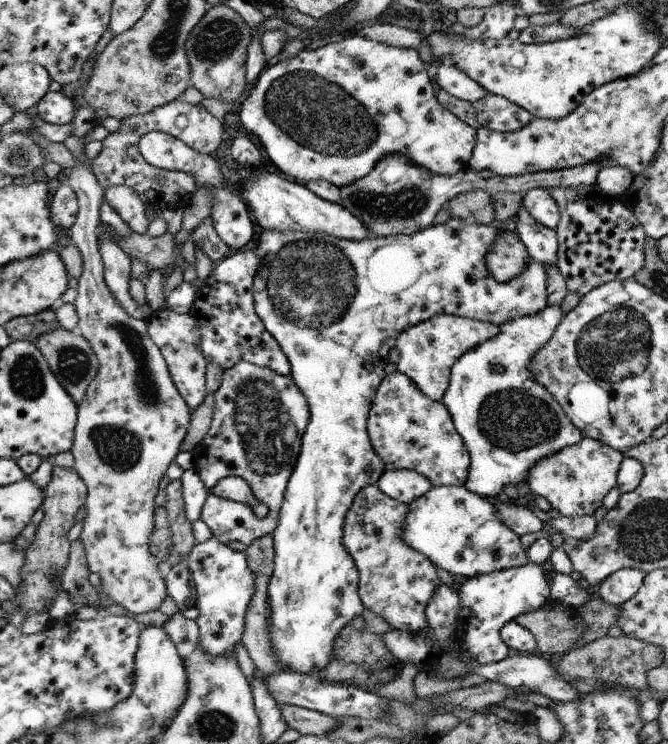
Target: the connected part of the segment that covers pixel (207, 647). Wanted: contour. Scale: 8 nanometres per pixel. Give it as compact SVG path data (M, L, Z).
M212 537L195 544L187 558L189 576L194 582L194 606L200 610L196 624L200 628L200 646L210 656L226 656L236 650L244 634L244 616L254 596L254 574L248 568L246 555L234 551Z

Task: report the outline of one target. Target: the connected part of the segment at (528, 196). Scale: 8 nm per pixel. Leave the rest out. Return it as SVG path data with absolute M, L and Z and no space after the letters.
M532 188L522 193L522 204L536 222L555 230L560 222L560 211L556 200L550 196L550 189Z

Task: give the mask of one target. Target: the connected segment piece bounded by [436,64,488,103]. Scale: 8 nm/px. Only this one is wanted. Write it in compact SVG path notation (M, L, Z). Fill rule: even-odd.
M442 64L436 75L438 86L444 92L449 92L450 96L455 96L460 100L468 102L478 102L484 98L487 90L484 90L474 80L470 80L466 74L462 74L453 64Z

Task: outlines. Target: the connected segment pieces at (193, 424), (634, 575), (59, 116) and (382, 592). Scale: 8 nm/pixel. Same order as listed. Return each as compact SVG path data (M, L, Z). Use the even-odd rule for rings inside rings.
M207 392L202 404L191 414L190 424L180 452L191 452L206 437L213 419L214 405L214 392Z
M640 569L617 570L602 582L599 594L606 603L618 608L644 586L646 575L646 572L642 572Z
M62 90L48 91L34 110L44 122L58 126L70 124L75 115L74 99L68 98Z
M377 484L365 486L354 497L344 518L342 544L356 565L364 608L382 617L392 629L428 634L425 608L441 581L434 564L400 538L406 514L408 504L386 496Z

